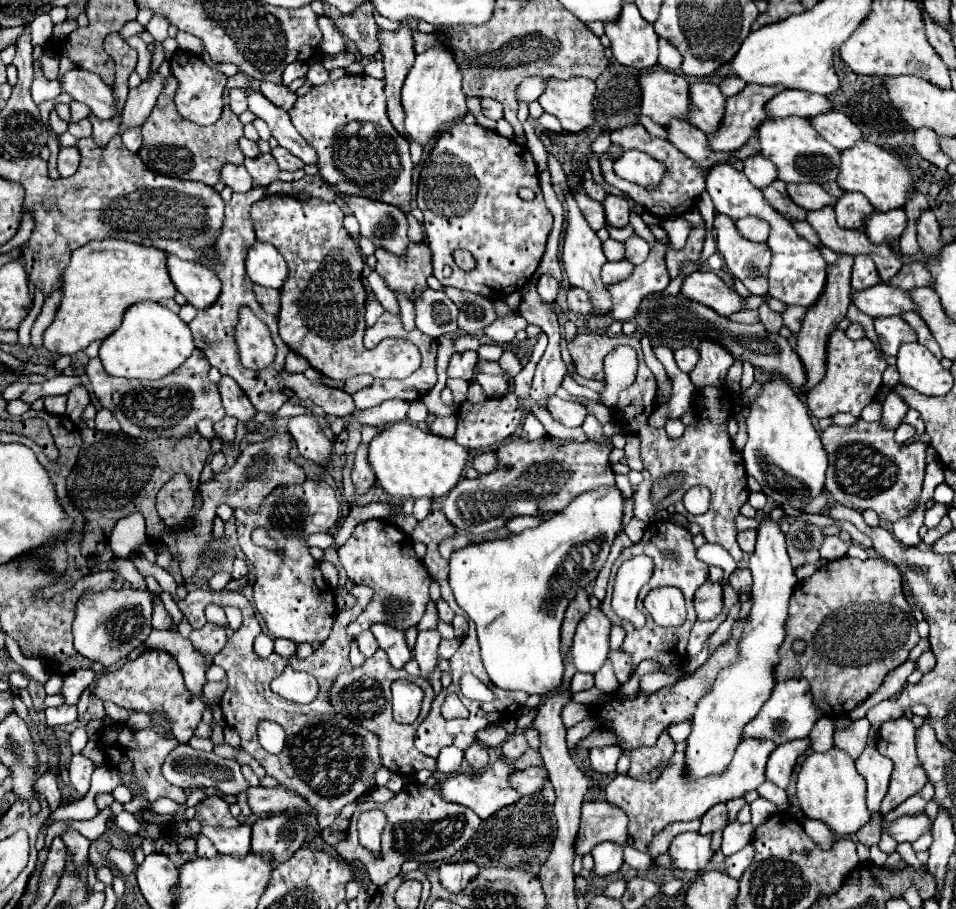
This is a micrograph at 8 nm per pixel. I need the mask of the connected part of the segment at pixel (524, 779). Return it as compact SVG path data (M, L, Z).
M528 768L520 770L518 776L514 776L512 784L520 794L538 794L544 790L548 782L548 772L546 768Z

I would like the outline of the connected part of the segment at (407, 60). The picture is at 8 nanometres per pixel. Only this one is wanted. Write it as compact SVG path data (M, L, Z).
M400 26L396 32L382 32L382 54L384 54L384 68L386 68L386 102L388 102L388 118L392 126L398 130L400 136L406 136L404 128L404 108L400 102L400 92L406 74L414 64L414 50L412 50L412 30Z

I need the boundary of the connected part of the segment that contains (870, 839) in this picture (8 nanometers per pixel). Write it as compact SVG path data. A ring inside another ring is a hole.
M872 814L872 822L856 834L858 840L860 840L862 844L866 844L866 846L874 846L874 844L878 844L878 842L880 842L880 834L882 834L878 824L880 824L880 814Z

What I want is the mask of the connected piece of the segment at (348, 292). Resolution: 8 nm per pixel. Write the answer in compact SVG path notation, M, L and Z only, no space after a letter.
M276 194L276 196L264 196L262 200L258 200L258 202L254 204L254 208L252 208L252 222L254 222L256 238L262 240L262 242L270 242L272 246L276 246L276 250L284 256L284 260L286 260L286 264L288 264L288 278L286 278L286 282L284 282L284 286L282 286L282 290L280 290L280 296L282 296L282 310L280 310L280 314L278 314L280 338L282 338L296 354L300 354L302 358L306 358L312 368L316 368L320 374L324 374L324 376L328 376L328 378L334 378L334 380L348 380L348 378L358 376L358 374L370 374L372 378L408 378L414 370L420 368L420 362L422 362L420 350L418 350L410 340L398 338L396 344L394 344L394 342L382 342L380 346L376 346L376 348L372 348L372 350L364 348L364 344L362 344L362 336L364 336L364 328L366 328L366 320L364 320L364 312L366 312L366 310L364 310L366 290L364 290L364 286L362 286L364 258L362 258L360 248L358 248L358 244L354 242L354 238L346 232L342 220L344 220L342 208L340 208L336 202L324 202L324 200L320 200L320 198L310 198L308 202L302 202L302 200L298 200L298 198L290 196L290 194Z

